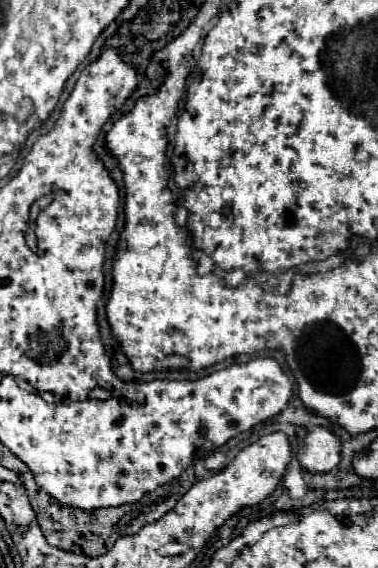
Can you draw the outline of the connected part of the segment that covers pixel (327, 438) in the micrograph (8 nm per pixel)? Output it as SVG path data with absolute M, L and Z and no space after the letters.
M315 427L299 443L297 459L303 469L317 475L335 469L339 463L339 453L341 453L339 439L325 427Z

